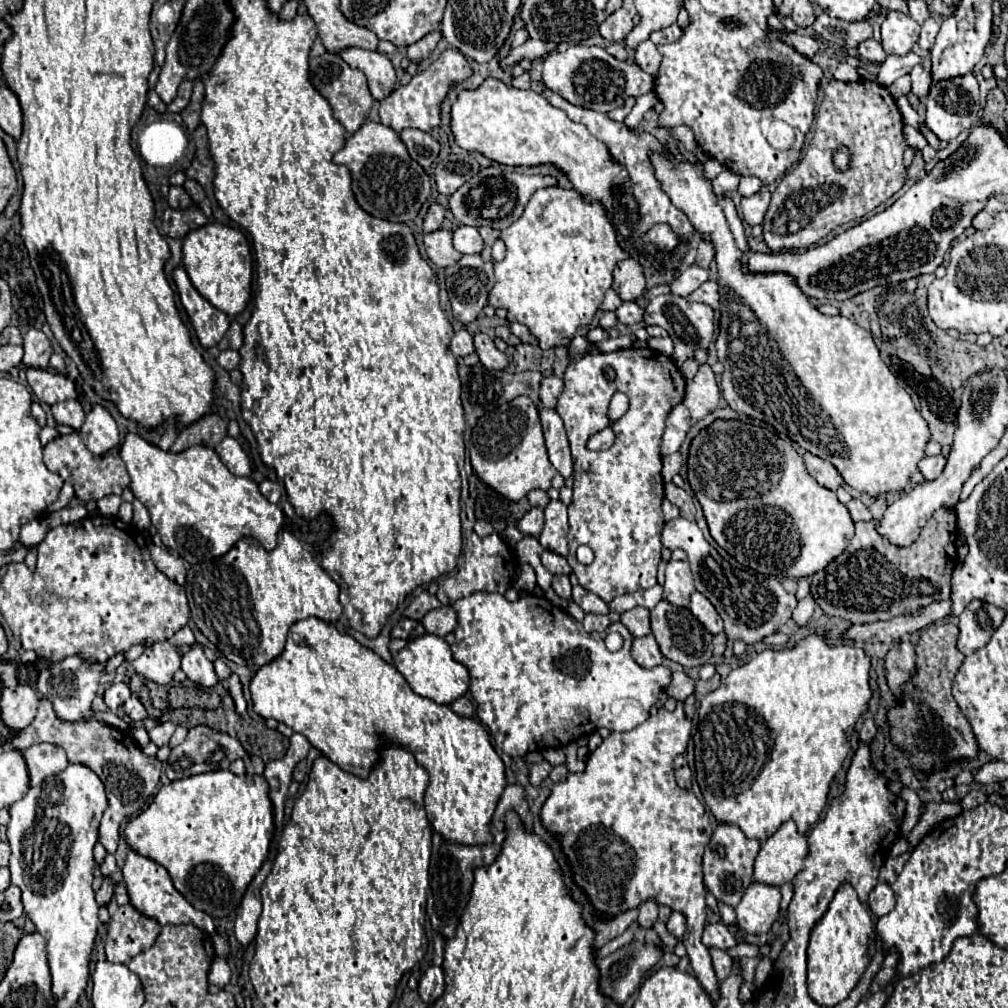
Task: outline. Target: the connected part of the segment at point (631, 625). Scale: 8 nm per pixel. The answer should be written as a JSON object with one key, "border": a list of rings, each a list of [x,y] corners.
{"border":[[[633,608],[633,610],[627,610],[621,614],[621,622],[629,628],[629,632],[639,638],[639,636],[647,636],[651,632],[651,626],[649,626],[649,610],[647,608]]]}

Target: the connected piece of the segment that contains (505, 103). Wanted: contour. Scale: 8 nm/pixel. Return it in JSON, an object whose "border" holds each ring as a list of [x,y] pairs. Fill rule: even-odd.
{"border":[[[485,80],[477,90],[459,90],[457,102],[451,108],[451,130],[461,148],[481,152],[499,164],[555,166],[569,178],[585,202],[599,202],[605,206],[609,220],[617,226],[625,242],[657,266],[653,268],[655,276],[663,276],[665,270],[681,268],[683,258],[675,252],[681,236],[677,236],[671,226],[655,224],[647,234],[635,236],[635,228],[631,224],[633,220],[639,220],[639,214],[625,166],[615,162],[607,146],[591,136],[583,124],[569,120],[563,110],[551,106],[541,94],[533,90],[517,90],[499,80]],[[617,192],[619,198],[615,196]]]}

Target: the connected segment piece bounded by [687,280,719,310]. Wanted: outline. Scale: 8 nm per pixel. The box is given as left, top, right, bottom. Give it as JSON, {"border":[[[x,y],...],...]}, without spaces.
{"border":[[[707,280],[701,288],[697,288],[693,294],[687,296],[689,302],[701,302],[701,304],[707,304],[711,306],[713,310],[719,308],[719,292],[717,292],[717,284]]]}

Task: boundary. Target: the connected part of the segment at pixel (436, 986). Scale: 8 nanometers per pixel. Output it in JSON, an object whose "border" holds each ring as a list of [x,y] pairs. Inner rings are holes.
{"border":[[[429,966],[427,972],[419,980],[419,996],[423,1002],[433,1004],[445,990],[445,980],[443,980],[443,970],[439,966]]]}

